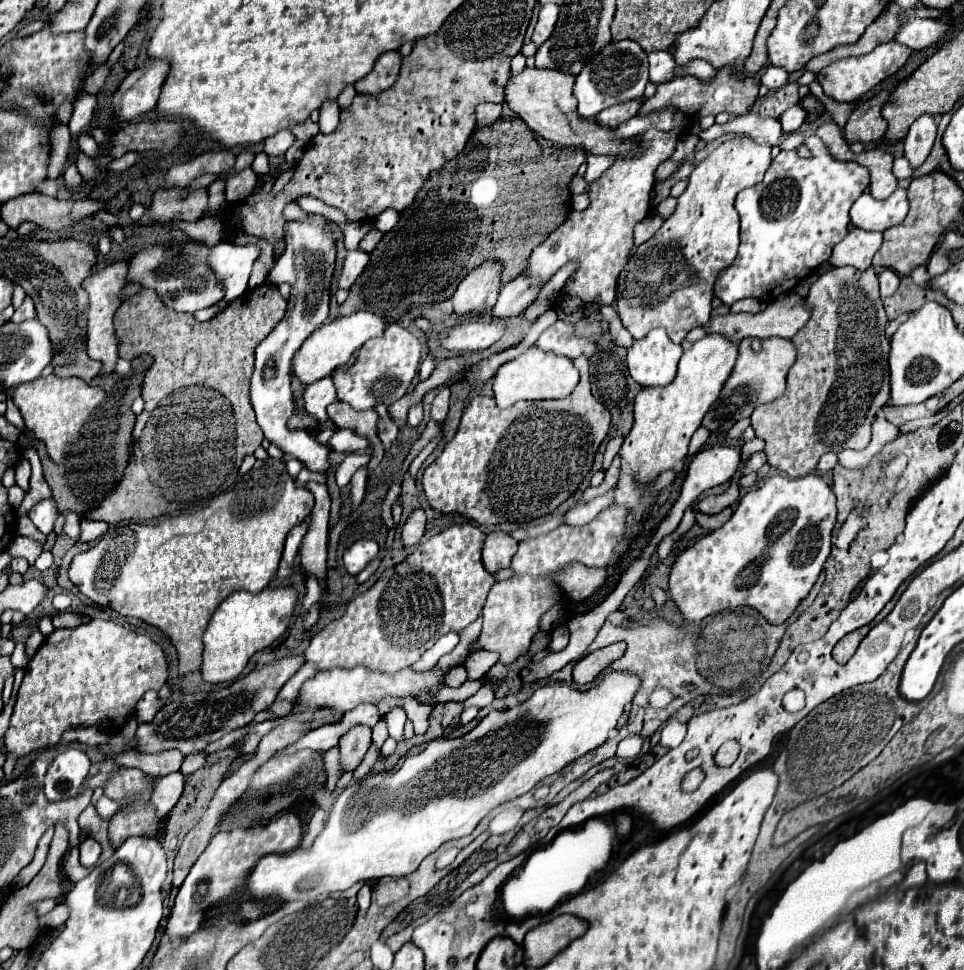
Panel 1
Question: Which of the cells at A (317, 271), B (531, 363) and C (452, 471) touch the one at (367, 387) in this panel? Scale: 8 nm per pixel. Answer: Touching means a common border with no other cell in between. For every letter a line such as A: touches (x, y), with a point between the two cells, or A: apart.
A: apart
B: apart
C: apart

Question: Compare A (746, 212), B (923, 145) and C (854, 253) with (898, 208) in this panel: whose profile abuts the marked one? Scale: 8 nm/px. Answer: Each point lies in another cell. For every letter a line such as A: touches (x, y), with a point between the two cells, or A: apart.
A: touches (851, 206)
B: apart
C: touches (866, 229)

